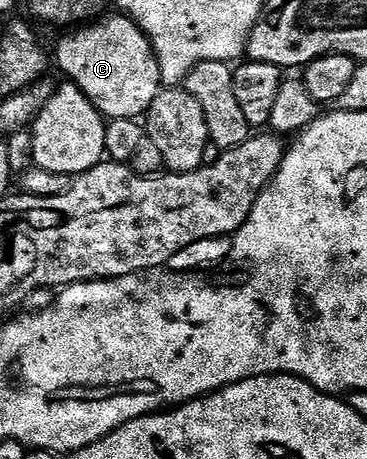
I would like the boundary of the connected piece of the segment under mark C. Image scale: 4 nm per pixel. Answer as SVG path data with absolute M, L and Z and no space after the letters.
M104 16L90 24L80 25L72 29L53 50L53 62L59 65L59 70L64 74L66 81L77 87L94 104L104 119L113 118L139 118L146 115L154 102L154 98L161 91L163 81L159 71L159 61L151 47L151 41L145 36L142 28L130 16L111 18Z

